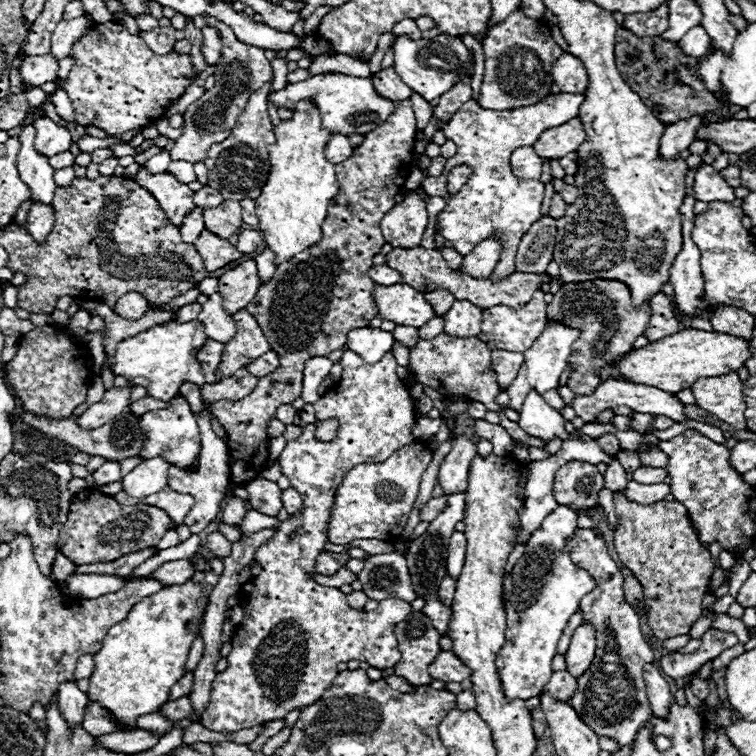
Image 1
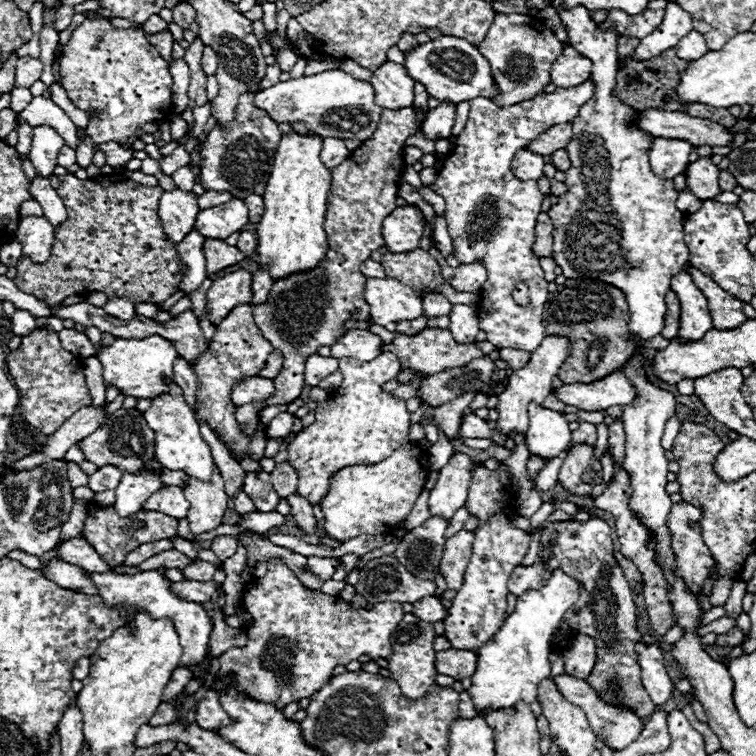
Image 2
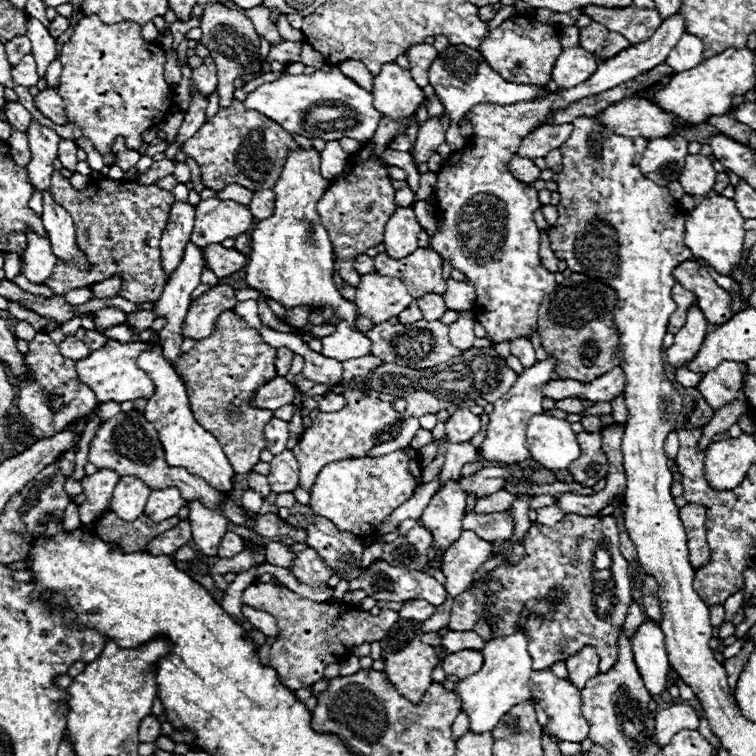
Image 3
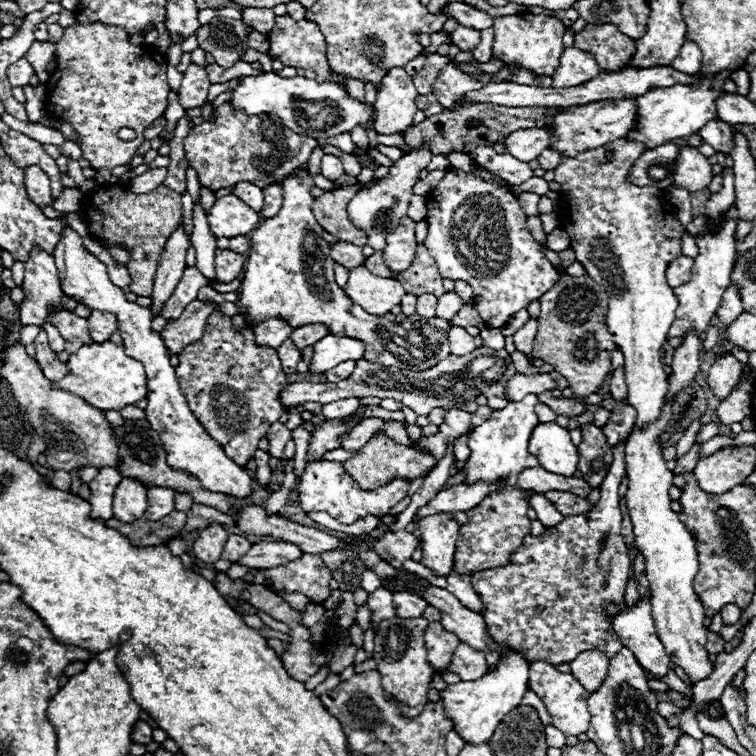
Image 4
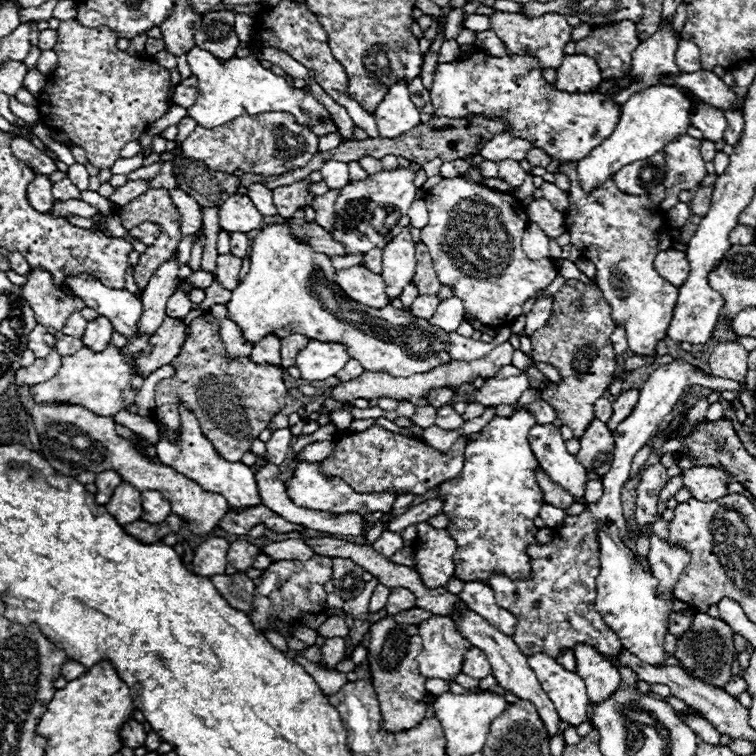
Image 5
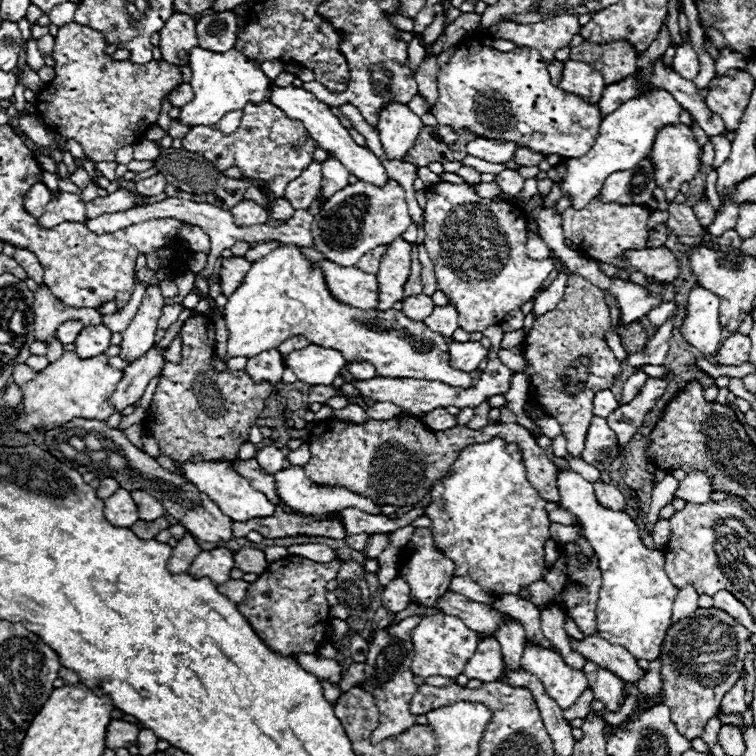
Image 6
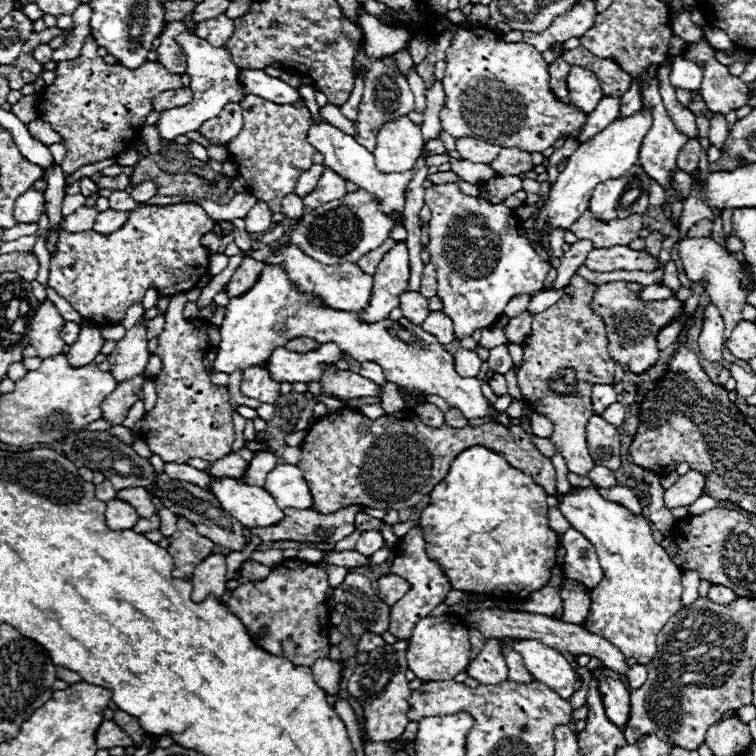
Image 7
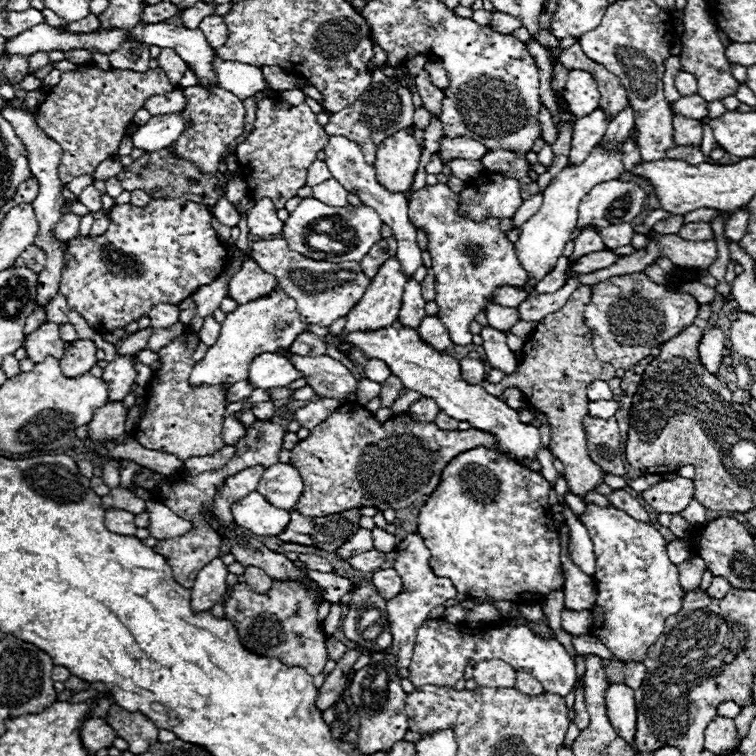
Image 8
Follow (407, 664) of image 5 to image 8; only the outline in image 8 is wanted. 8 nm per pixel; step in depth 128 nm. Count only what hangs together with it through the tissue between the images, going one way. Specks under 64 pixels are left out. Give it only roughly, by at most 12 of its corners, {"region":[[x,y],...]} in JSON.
{"region":[[372,654],[348,692],[362,754],[408,732],[396,656]]}

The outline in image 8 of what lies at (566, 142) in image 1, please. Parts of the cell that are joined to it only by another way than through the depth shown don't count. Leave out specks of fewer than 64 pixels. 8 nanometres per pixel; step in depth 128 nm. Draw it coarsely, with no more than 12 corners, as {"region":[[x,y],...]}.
{"region":[[444,138],[440,158],[480,160],[488,148],[472,138]]}

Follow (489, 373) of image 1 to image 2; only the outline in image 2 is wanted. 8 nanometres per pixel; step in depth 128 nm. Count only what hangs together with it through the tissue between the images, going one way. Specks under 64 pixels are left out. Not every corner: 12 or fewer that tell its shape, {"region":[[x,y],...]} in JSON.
{"region":[[448,330],[396,334],[384,350],[402,368],[432,376],[484,356]]}

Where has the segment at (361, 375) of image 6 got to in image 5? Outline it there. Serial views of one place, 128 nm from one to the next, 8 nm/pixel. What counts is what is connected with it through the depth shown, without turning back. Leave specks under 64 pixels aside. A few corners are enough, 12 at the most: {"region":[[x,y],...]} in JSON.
{"region":[[358,360],[348,364],[336,374],[336,378],[346,382],[364,372]]}

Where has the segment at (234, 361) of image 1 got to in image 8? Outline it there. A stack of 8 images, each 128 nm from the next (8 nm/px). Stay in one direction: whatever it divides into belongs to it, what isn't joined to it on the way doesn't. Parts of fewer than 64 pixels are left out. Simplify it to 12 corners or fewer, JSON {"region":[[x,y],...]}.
{"region":[[198,332],[160,348],[134,430],[180,460],[226,446],[222,388],[190,384]]}

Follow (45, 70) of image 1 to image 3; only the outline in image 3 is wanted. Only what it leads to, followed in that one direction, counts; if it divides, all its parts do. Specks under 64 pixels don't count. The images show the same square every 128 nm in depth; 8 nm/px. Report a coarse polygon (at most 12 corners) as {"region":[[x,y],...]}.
{"region":[[28,54],[12,68],[18,86],[36,86],[36,62]]}

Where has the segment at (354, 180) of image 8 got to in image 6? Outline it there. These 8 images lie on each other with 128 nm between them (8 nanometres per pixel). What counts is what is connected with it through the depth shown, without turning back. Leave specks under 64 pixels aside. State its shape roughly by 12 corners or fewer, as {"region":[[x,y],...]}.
{"region":[[274,86],[272,104],[364,182],[388,180],[368,148],[314,94]]}

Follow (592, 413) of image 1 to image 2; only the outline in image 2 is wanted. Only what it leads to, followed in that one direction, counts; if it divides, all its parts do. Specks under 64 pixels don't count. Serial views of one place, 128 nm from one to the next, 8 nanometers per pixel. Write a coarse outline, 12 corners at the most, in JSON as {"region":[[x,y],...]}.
{"region":[[622,372],[598,384],[564,384],[554,394],[578,410],[634,402],[636,388]]}

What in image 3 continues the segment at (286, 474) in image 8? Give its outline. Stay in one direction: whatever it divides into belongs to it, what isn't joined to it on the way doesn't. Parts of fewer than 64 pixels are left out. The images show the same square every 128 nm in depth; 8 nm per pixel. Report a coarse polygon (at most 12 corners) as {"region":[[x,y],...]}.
{"region":[[410,456],[326,464],[314,514],[366,538],[418,488]]}

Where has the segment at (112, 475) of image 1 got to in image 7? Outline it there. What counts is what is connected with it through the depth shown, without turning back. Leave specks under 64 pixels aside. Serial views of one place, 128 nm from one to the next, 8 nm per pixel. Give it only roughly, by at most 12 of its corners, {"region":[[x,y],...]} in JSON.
{"region":[[108,480],[96,486],[100,500],[116,498],[116,490]]}

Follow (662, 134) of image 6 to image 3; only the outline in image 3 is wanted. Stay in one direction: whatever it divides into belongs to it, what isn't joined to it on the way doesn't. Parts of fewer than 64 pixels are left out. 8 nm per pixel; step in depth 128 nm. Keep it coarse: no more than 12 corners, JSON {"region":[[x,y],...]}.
{"region":[[688,154],[680,184],[686,194],[708,196],[716,170],[708,156]]}

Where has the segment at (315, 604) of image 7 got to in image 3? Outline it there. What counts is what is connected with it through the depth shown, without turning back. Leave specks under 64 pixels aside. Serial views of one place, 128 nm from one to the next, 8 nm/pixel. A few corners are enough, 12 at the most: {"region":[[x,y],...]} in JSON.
{"region":[[314,548],[296,556],[292,574],[326,586],[334,570]]}

